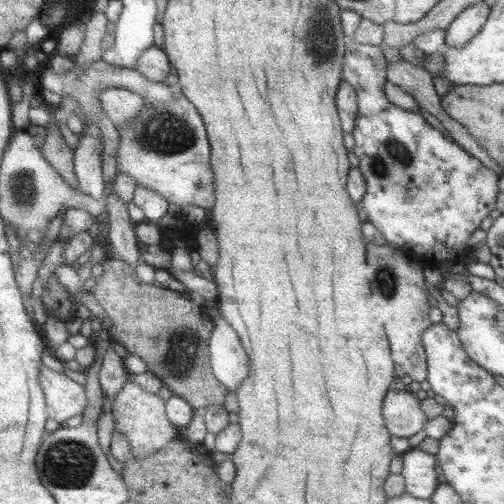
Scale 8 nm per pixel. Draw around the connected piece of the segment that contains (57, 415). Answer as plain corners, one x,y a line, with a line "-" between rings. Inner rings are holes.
43,365
40,370
40,381
48,397
48,418
64,426
69,418
73,418
75,414
81,415
85,410
87,395
84,386
73,378

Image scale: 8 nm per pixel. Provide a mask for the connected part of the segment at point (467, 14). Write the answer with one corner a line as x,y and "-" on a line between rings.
483,1
462,10
455,17
455,20
448,24
444,47
463,46
466,42
469,42
481,30
489,11
490,7

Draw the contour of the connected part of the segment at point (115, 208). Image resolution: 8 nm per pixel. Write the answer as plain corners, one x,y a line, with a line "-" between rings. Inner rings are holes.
106,184
105,198
102,199
107,218
103,234
109,239
111,245
110,258
124,261
125,264
137,266
139,252
142,252
134,234
135,223
127,214
127,203
121,202
115,192
111,192
112,184

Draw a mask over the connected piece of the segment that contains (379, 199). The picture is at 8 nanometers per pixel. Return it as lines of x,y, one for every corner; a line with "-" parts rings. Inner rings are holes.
353,38
346,41
341,76
356,92
357,116
351,133
354,138
352,150
358,158
358,169
366,186
360,201
367,214
367,222
361,223
364,242
377,246
393,244
413,258
422,255
424,259
466,262
472,253
472,249
467,247
467,238
479,229
489,212
496,210
499,176
429,125
420,113
391,104
382,91
382,84
386,81
386,65
379,45
361,44

